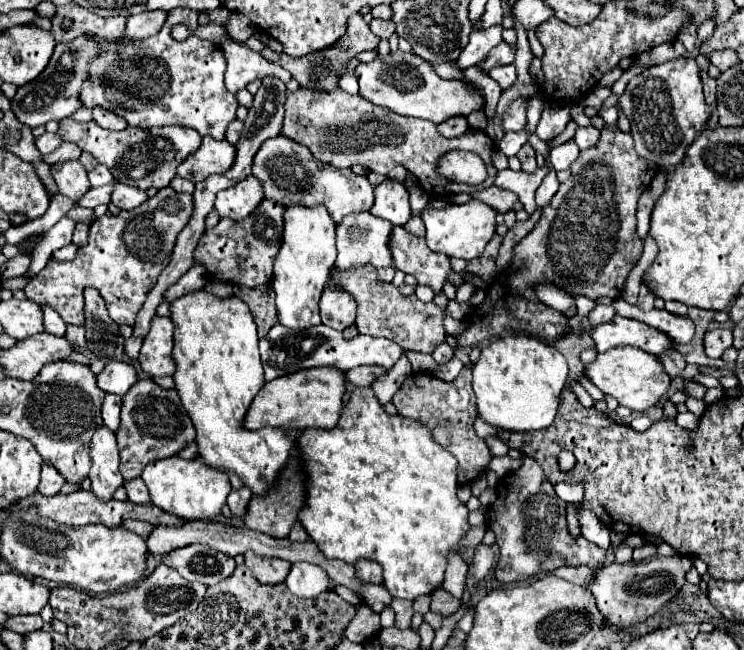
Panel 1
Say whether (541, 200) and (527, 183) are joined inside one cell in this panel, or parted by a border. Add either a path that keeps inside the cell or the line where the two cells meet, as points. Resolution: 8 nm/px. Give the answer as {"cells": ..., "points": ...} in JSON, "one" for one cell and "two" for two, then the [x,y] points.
{"cells":"two","points":[[537,207],[535,201],[536,190],[540,187],[540,184],[544,181],[544,178],[546,178],[546,176],[548,175],[549,169],[552,168]]}

